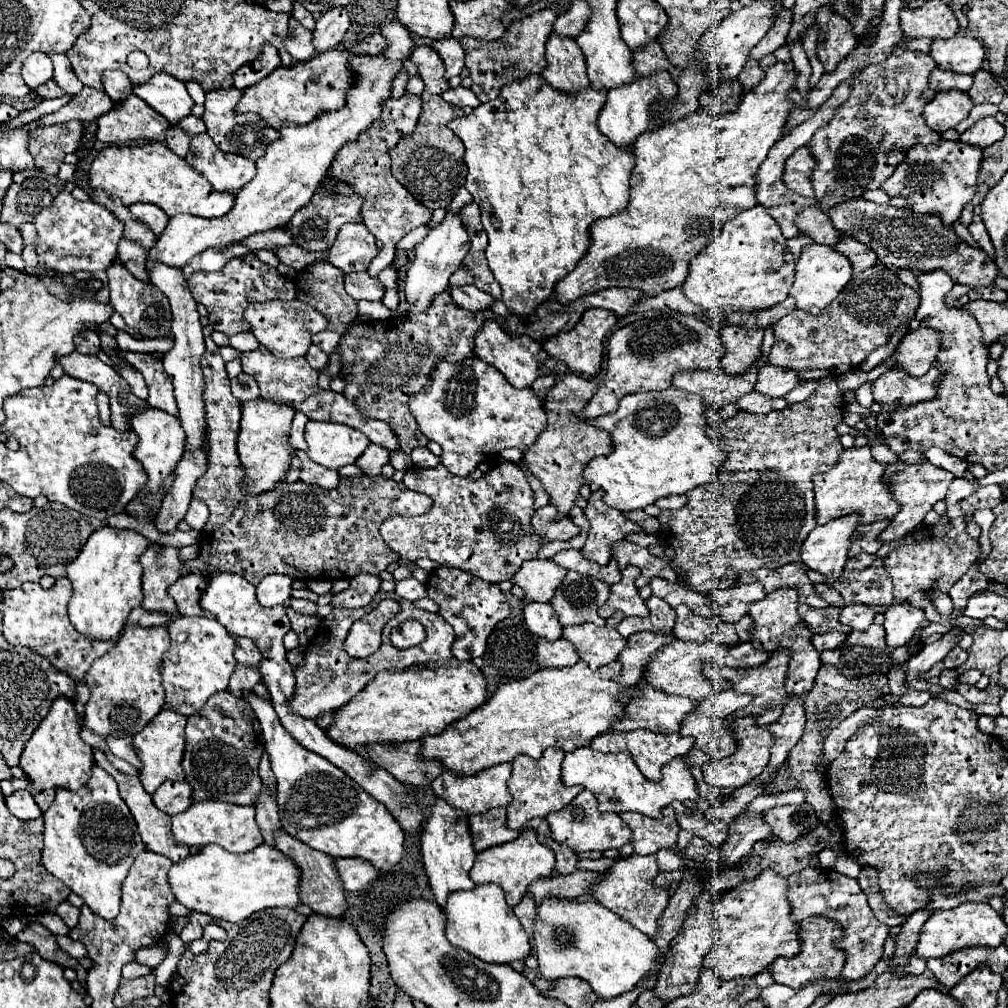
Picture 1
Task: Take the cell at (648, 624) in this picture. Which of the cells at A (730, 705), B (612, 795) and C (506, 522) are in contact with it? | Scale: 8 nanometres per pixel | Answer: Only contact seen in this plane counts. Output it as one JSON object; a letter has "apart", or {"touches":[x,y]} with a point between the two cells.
{"A":"apart","B":"apart","C":"apart"}

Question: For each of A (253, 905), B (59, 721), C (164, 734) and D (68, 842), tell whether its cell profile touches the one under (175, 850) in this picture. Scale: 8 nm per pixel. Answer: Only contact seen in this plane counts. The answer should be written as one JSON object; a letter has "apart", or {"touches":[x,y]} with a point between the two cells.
{"A":{"touches":[186,856]},"B":{"touches":[93,756]},"C":{"touches":[143,787]},"D":{"touches":[125,803]}}

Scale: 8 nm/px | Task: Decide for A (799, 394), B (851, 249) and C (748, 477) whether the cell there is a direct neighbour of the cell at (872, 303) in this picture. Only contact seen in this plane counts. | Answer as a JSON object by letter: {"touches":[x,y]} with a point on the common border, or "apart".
{"A":{"touches":[810,379]},"B":{"touches":[865,269]},"C":{"touches":[826,376]}}

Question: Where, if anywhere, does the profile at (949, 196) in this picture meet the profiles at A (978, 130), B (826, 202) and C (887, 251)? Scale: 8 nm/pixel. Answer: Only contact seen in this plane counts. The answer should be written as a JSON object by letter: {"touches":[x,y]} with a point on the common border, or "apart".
{"A":{"touches":[971,144]},"B":{"touches":[905,158]},"C":{"touches":[929,214]}}

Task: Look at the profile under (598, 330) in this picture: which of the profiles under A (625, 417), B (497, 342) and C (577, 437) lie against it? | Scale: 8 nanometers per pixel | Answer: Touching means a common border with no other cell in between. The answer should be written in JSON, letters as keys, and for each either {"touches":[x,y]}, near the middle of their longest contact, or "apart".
{"A":"apart","B":{"touches":[543,349]},"C":{"touches":[579,374]}}

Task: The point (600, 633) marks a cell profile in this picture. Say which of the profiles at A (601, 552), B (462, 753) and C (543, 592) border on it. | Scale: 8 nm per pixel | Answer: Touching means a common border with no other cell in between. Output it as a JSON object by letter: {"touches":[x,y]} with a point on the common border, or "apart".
{"A":"apart","B":{"touches":[596,668]},"C":"apart"}

